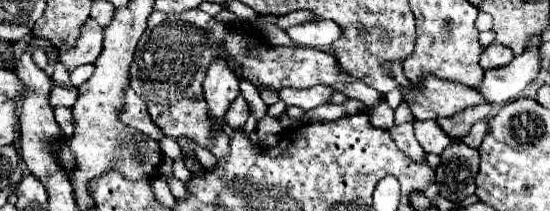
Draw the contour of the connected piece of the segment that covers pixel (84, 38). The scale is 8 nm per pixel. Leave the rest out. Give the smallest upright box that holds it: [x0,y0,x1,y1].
[60,19,104,73]

